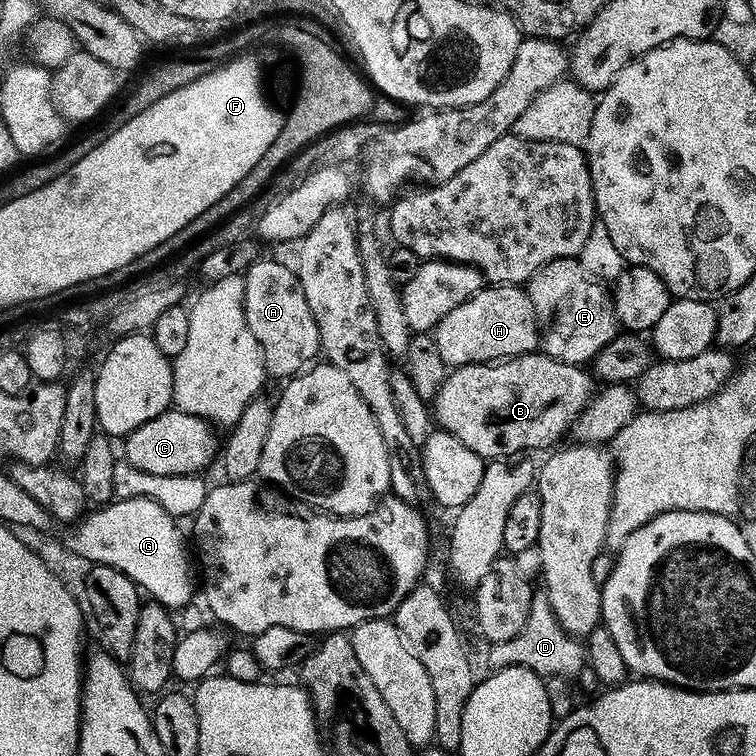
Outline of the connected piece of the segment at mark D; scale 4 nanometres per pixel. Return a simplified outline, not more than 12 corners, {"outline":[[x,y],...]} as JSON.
{"outline":[[533,595],[514,638],[489,643],[489,669],[576,678],[585,645]]}

